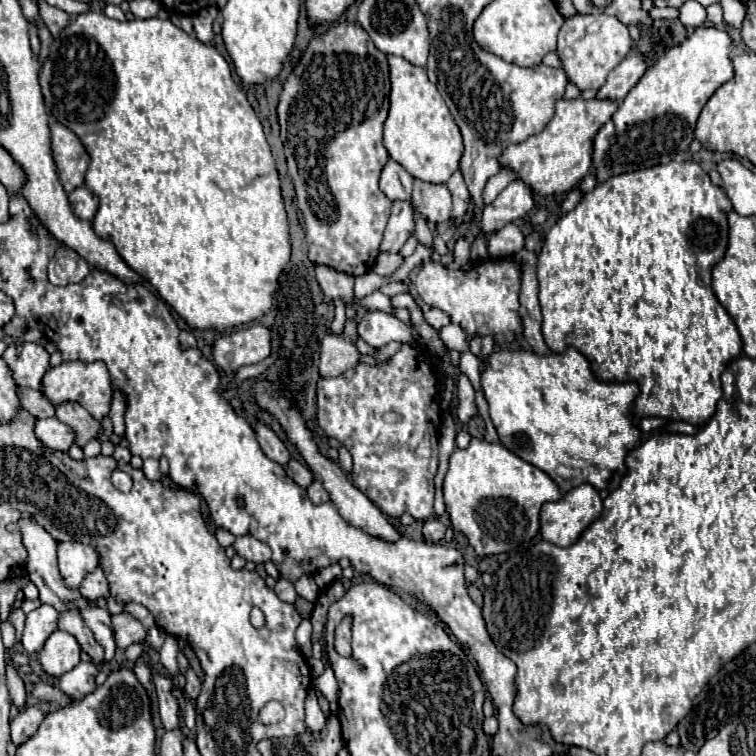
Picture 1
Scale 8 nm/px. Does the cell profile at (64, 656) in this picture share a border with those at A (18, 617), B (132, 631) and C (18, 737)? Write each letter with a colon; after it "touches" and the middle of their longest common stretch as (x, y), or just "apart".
A: apart
B: apart
C: apart

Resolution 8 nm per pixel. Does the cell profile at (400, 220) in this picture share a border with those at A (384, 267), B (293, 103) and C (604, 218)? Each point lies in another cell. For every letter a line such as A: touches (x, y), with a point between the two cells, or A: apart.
A: touches (389, 252)
B: touches (385, 227)
C: apart

